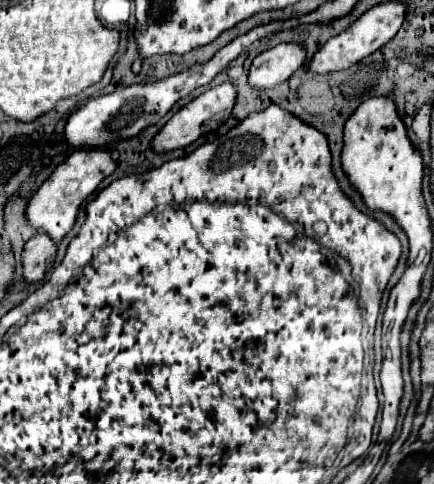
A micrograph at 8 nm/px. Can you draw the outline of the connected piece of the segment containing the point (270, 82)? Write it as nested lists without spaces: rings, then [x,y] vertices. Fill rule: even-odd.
[[[279,44],[261,52],[249,70],[251,88],[273,88],[293,76],[305,62],[305,48],[301,44]]]

